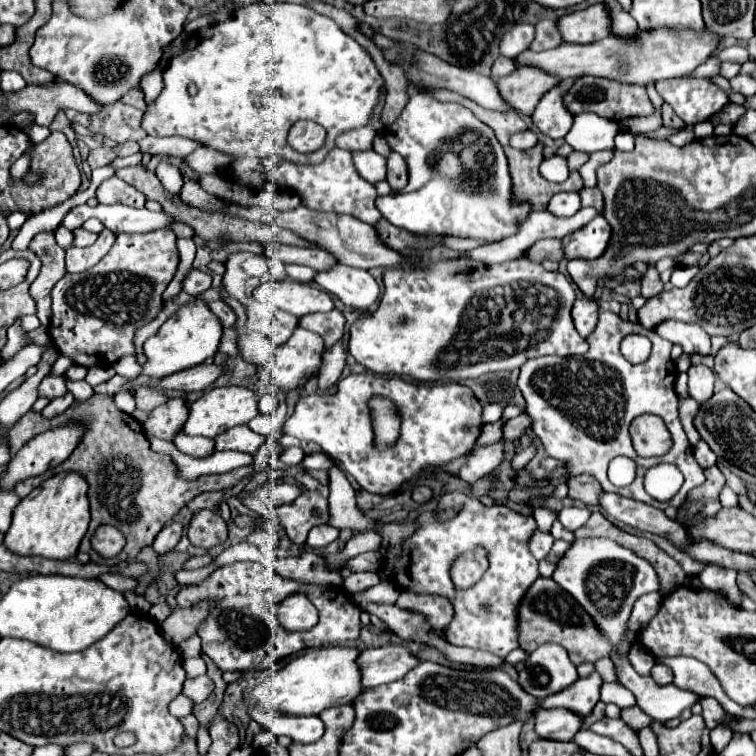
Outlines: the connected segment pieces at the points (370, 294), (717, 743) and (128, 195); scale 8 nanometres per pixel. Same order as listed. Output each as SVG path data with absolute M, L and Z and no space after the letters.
M335 265L331 271L317 273L315 283L327 293L339 297L345 305L367 311L379 301L381 289L375 277L365 269L355 269L349 265Z
M719 725L719 727L711 729L711 743L713 743L713 747L717 749L717 753L731 741L731 735L733 735L731 729L725 727L725 725L723 725L723 727Z
M109 177L97 187L99 203L123 203L129 207L139 207L139 203L143 203L143 197L143 193L139 193L119 177Z

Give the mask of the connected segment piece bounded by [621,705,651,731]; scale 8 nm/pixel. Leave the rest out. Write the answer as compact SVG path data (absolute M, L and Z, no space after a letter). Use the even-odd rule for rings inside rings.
M637 705L623 709L623 711L621 711L621 719L623 719L629 727L633 727L635 731L639 731L639 729L643 729L643 727L649 727L649 721L651 721L647 715L639 713L639 707L637 707Z

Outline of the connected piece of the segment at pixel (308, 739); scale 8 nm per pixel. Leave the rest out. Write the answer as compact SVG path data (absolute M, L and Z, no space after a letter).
M255 707L255 711L251 711L251 719L275 735L291 737L295 743L315 743L325 733L325 723L321 717L279 715L279 711L263 711L261 707Z

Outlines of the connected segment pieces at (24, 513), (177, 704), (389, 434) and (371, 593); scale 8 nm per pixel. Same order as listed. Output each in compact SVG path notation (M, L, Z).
M59 473L39 485L41 491L25 497L13 511L13 523L3 545L15 555L39 555L47 559L73 559L89 525L87 483L81 475Z
M181 693L181 695L177 695L177 699L171 703L169 709L171 709L171 713L173 713L175 717L185 717L185 715L193 713L193 707L195 707L195 703Z
M373 397L369 401L371 408L373 431L375 431L375 441L373 447L377 451L391 449L401 433L401 419L399 413L395 411L395 405L389 401L389 397Z
M381 581L379 585L373 585L369 587L367 591L361 591L361 593L353 593L353 601L357 603L357 607L361 611L365 611L365 605L367 603L377 603L377 605L393 605L399 597L401 589L395 587L395 583L391 581Z

